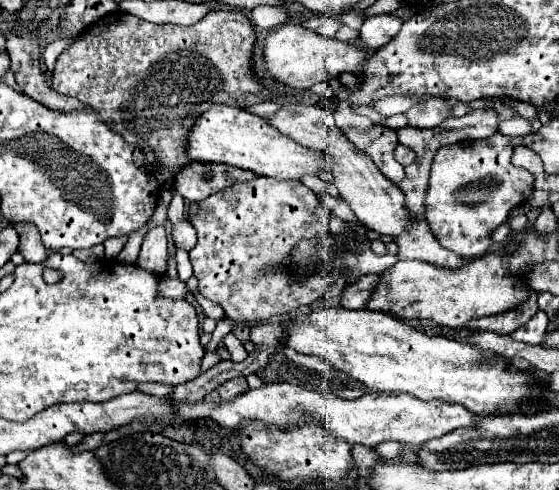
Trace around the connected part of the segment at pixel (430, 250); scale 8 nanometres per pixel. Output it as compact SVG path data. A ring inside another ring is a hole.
M285 103L281 111L269 119L269 123L277 127L281 133L285 133L287 137L291 137L293 141L299 141L309 149L333 155L335 163L331 167L331 173L335 175L335 185L337 189L341 189L343 199L349 203L349 207L353 209L353 213L363 225L367 225L369 229L375 229L379 235L395 237L395 243L399 245L398 260L427 261L439 267L461 267L465 263L463 257L439 245L439 241L431 235L425 221L413 221L407 215L403 207L403 201L405 201L403 193L397 189L395 183L387 181L387 177L379 173L379 169L371 161L371 157L367 157L367 153L351 145L351 141L347 141L347 137L339 133L339 127L335 127L335 119L329 109L319 109L317 105Z

